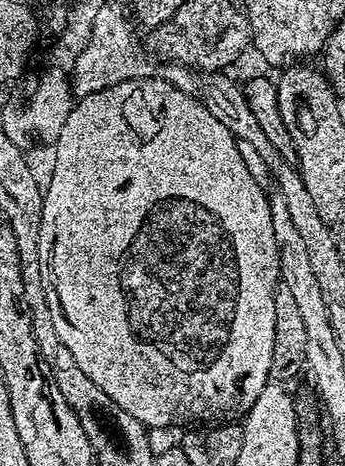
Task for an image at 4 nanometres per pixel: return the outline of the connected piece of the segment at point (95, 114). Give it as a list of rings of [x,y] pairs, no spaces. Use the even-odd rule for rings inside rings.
[[[150,77],[147,79],[128,79],[119,85],[111,85],[107,89],[99,89],[99,93],[82,95],[74,102],[67,122],[63,124],[63,133],[55,140],[57,152],[53,155],[53,172],[49,175],[49,187],[44,188],[43,194],[43,225],[39,233],[39,261],[43,265],[45,277],[45,300],[49,303],[51,317],[55,320],[55,329],[67,349],[71,349],[73,363],[119,405],[119,409],[127,409],[131,417],[135,417],[146,429],[150,427],[176,427],[178,425],[193,425],[196,419],[213,419],[209,421],[237,421],[240,420],[255,405],[259,393],[271,382],[269,370],[271,369],[271,353],[275,353],[275,293],[279,286],[281,270],[279,269],[279,253],[275,249],[275,229],[271,225],[271,209],[269,208],[269,195],[266,188],[260,187],[248,172],[247,165],[239,155],[238,140],[233,138],[231,132],[224,127],[205,107],[200,98],[183,93],[170,83],[165,77]]]

